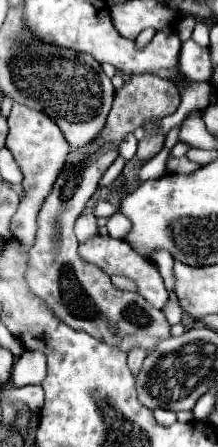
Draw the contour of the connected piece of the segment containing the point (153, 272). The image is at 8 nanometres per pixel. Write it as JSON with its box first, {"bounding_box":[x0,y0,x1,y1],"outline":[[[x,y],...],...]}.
{"bounding_box":[78,235,168,309],"outline":[[[96,235],[88,243],[80,245],[78,251],[80,251],[80,257],[84,261],[94,263],[96,267],[100,267],[102,271],[106,271],[108,275],[126,275],[126,277],[130,277],[138,285],[138,291],[142,293],[142,297],[146,301],[150,301],[150,305],[154,305],[158,309],[162,309],[166,305],[168,291],[166,291],[166,287],[162,283],[158,267],[152,261],[142,259],[126,241],[118,241],[118,239],[112,239],[112,237],[100,237],[100,235]]]}

